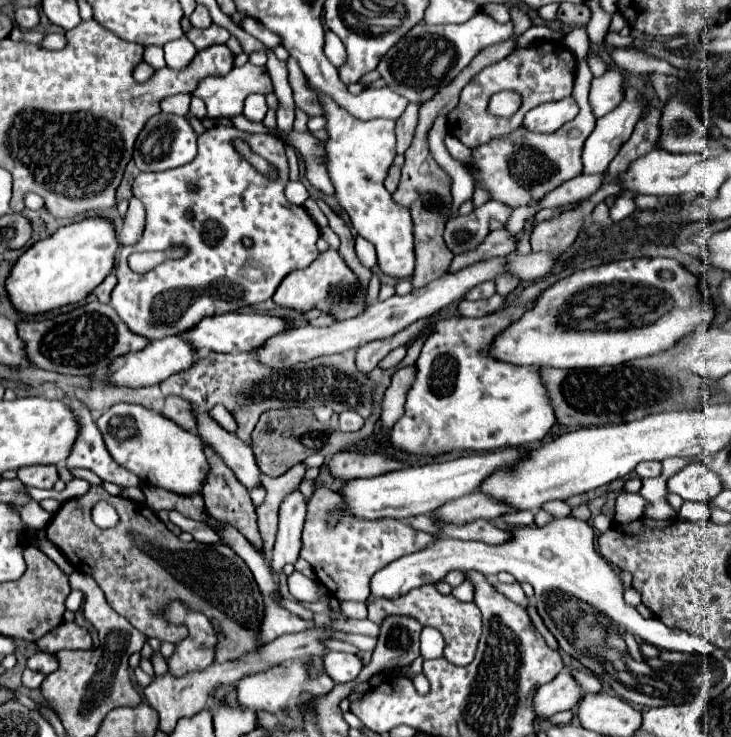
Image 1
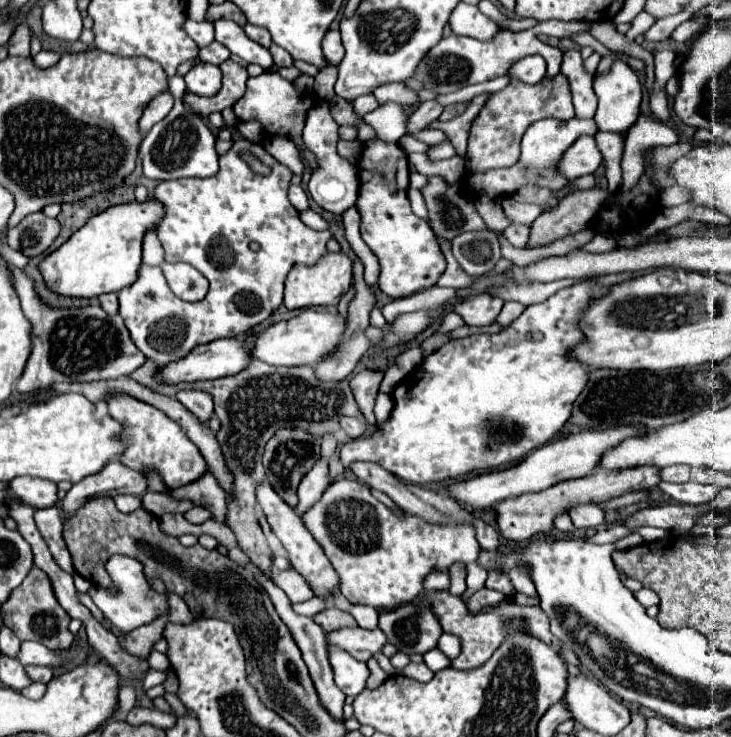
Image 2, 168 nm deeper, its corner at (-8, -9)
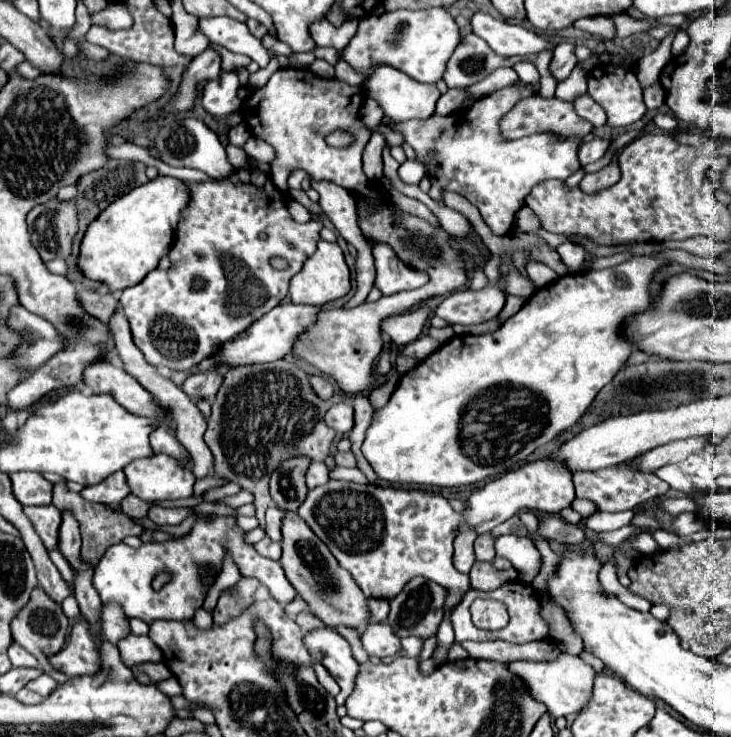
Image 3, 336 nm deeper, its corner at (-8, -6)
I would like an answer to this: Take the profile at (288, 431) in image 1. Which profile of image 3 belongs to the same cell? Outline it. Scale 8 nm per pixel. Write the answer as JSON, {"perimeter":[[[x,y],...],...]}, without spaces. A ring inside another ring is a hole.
{"perimeter":[[[292,456],[280,462],[280,466],[270,476],[270,496],[278,508],[288,508],[296,512],[304,502],[308,488],[304,482],[306,470],[310,466],[308,456]]]}

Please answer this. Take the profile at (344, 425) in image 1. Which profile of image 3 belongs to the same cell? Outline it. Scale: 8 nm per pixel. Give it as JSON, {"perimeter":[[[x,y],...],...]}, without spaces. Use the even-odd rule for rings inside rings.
{"perimeter":[[[344,402],[344,404],[336,404],[332,406],[332,410],[326,412],[324,416],[326,424],[332,426],[336,432],[340,434],[348,434],[354,426],[354,410],[352,410],[352,404]]]}

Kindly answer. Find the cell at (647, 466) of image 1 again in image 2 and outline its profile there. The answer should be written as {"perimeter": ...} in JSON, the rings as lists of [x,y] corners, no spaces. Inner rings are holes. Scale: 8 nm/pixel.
{"perimeter":[[[676,465],[676,467],[664,467],[660,471],[664,481],[672,481],[672,483],[684,483],[690,481],[690,467],[684,465]]]}

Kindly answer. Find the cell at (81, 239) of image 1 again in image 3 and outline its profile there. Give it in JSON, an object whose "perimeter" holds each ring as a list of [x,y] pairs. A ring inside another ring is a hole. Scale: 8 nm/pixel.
{"perimeter":[[[158,176],[156,180],[120,196],[120,200],[114,200],[88,226],[80,244],[78,270],[88,280],[106,284],[110,292],[120,292],[138,284],[158,266],[158,260],[168,254],[184,204],[188,204],[188,188],[182,180],[170,176]]]}

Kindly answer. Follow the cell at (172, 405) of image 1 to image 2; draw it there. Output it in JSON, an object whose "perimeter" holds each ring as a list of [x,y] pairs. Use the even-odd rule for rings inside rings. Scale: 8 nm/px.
{"perimeter":[[[186,389],[186,391],[178,391],[176,399],[190,409],[202,423],[206,423],[210,419],[210,415],[214,413],[214,403],[210,403],[210,395],[204,391],[196,391],[196,389]]]}

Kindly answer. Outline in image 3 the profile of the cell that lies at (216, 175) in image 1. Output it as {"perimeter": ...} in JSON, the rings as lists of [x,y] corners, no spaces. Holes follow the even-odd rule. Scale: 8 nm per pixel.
{"perimeter":[[[248,160],[248,166],[236,168],[236,170],[234,170],[232,174],[228,174],[226,178],[210,180],[210,182],[190,182],[190,184],[186,184],[186,186],[188,186],[190,200],[188,200],[186,208],[184,208],[182,214],[180,214],[178,228],[176,228],[176,242],[172,244],[172,248],[170,248],[170,252],[168,252],[172,266],[170,266],[168,270],[156,268],[156,270],[148,272],[142,282],[138,282],[136,286],[130,286],[130,288],[122,290],[122,296],[120,296],[120,304],[122,304],[124,314],[126,314],[126,318],[128,318],[128,322],[130,322],[130,328],[132,328],[134,344],[142,350],[142,354],[146,356],[146,360],[148,360],[150,364],[154,364],[154,366],[158,366],[158,368],[170,368],[170,370],[190,370],[194,364],[198,364],[198,362],[206,360],[208,356],[212,356],[212,354],[216,352],[216,346],[220,346],[220,344],[226,342],[226,340],[236,338],[240,332],[244,332],[244,328],[248,328],[252,322],[256,322],[256,320],[262,318],[266,312],[270,312],[274,306],[278,306],[278,304],[286,298],[286,294],[288,294],[288,282],[290,282],[290,278],[292,278],[294,274],[298,274],[300,268],[302,268],[302,264],[304,264],[304,260],[308,260],[308,258],[316,252],[316,246],[318,246],[318,242],[320,242],[320,230],[324,228],[324,224],[318,222],[318,220],[312,220],[312,222],[306,222],[306,224],[298,224],[298,222],[290,216],[290,212],[288,212],[288,206],[286,206],[288,200],[286,200],[286,196],[272,184],[270,174],[264,172],[264,170],[260,170],[258,166],[250,164],[250,160]],[[276,256],[280,256],[280,258],[284,258],[284,260],[288,262],[288,268],[286,268],[286,270],[276,270],[276,268],[270,264],[270,260],[276,258]],[[194,276],[200,276],[200,278],[206,280],[204,290],[200,290],[200,292],[192,292],[192,290],[190,290],[190,280],[192,280]]]}

